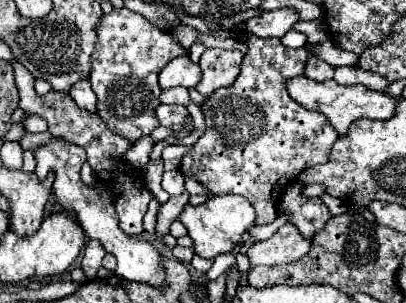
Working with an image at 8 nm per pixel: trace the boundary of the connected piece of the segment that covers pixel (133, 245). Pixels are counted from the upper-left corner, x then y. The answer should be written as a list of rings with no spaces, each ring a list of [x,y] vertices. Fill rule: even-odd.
[[[51,138],[45,146],[39,146],[37,150],[33,150],[33,154],[35,154],[35,160],[37,160],[35,174],[39,176],[39,180],[43,182],[47,178],[47,174],[55,176],[53,190],[51,190],[55,202],[59,202],[63,210],[73,212],[77,224],[85,230],[85,234],[89,238],[99,240],[103,244],[105,252],[109,252],[117,258],[115,274],[119,278],[133,280],[133,282],[147,282],[147,284],[153,284],[153,286],[159,286],[159,284],[165,282],[165,272],[161,268],[161,254],[149,242],[127,236],[119,228],[117,212],[115,212],[111,200],[101,198],[101,194],[93,186],[85,186],[81,182],[79,172],[81,172],[81,166],[85,162],[83,148],[77,148],[75,144],[69,144],[69,142],[59,140],[59,138]]]

